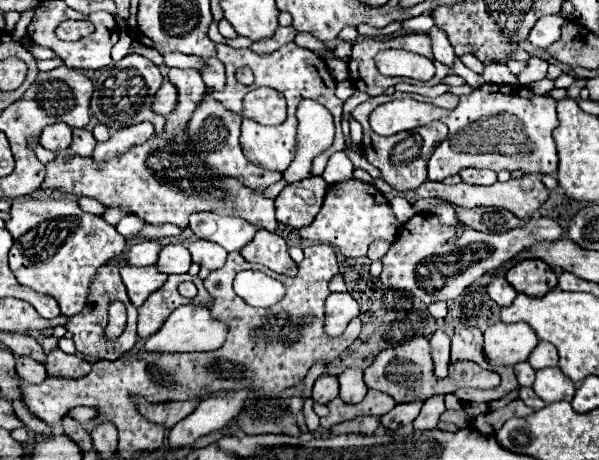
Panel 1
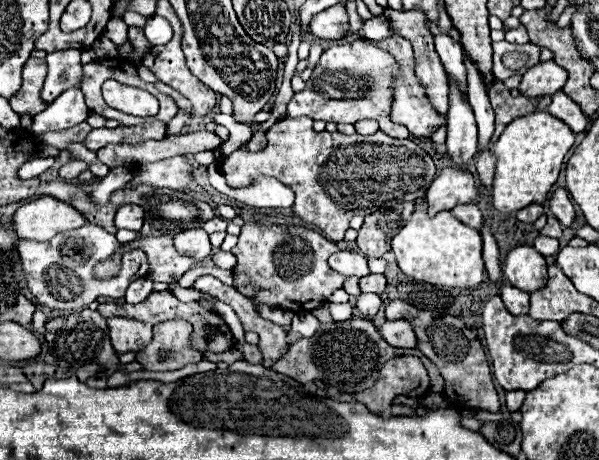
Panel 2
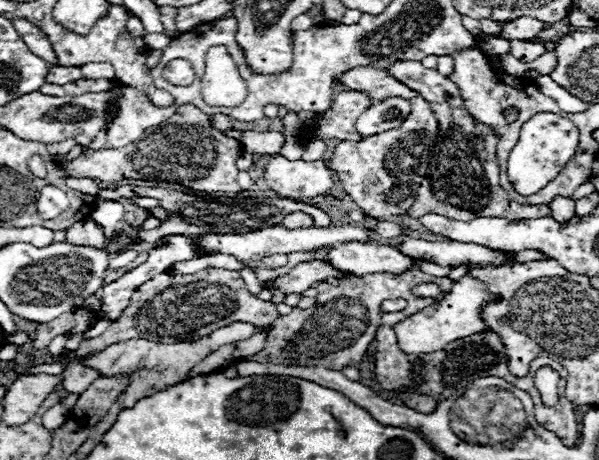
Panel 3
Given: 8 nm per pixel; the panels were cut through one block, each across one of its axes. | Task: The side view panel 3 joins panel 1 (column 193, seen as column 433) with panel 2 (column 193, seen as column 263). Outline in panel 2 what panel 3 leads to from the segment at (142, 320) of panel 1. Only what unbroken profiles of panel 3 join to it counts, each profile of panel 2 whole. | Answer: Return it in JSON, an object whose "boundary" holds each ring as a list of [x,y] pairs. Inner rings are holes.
{"boundary":[[[168,320],[168,322],[160,322],[154,326],[154,340],[140,352],[136,352],[136,362],[140,362],[144,366],[144,370],[154,370],[154,372],[172,372],[172,370],[180,370],[186,364],[192,362],[200,362],[202,360],[202,352],[192,350],[188,346],[188,340],[192,336],[192,326],[184,320]]]}

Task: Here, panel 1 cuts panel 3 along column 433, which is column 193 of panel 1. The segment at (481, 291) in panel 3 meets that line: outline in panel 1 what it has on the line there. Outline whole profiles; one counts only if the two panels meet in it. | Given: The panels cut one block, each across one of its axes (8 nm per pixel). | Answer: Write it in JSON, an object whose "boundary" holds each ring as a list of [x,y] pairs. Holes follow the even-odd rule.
{"boundary":[[[186,304],[186,306],[178,306],[168,320],[164,322],[164,326],[146,338],[144,350],[146,352],[210,352],[216,350],[224,344],[226,340],[226,324],[220,320],[214,320],[210,316],[208,308],[202,306],[194,306],[194,304]]]}

